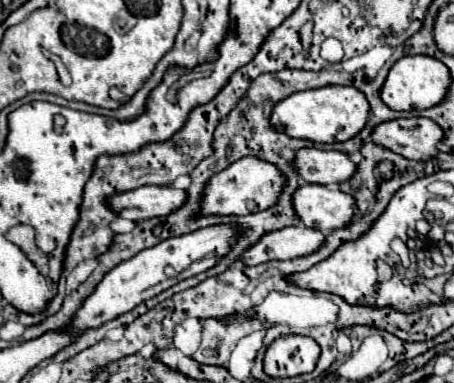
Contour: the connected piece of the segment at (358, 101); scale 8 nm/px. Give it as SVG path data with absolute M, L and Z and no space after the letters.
M324 86L316 90L296 92L280 100L274 106L270 122L276 128L284 128L284 132L292 138L306 138L310 142L334 144L358 136L368 122L368 114L370 114L370 104L366 96L354 86Z

